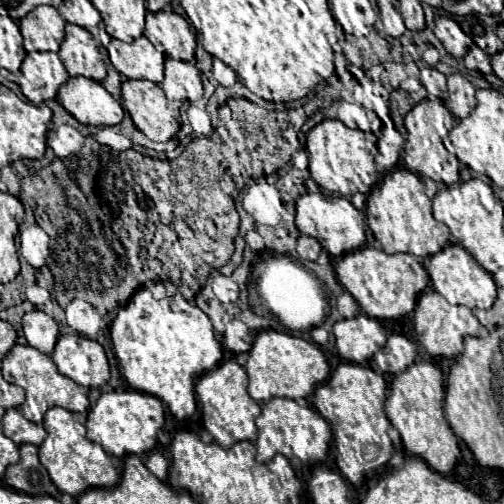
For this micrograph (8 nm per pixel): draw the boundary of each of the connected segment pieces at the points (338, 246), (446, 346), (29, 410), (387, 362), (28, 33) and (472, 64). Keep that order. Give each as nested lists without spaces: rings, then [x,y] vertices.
[[[303,194],[297,198],[295,226],[301,234],[313,236],[333,258],[341,258],[365,246],[365,214],[359,212],[347,198],[335,194]]]
[[[425,290],[415,306],[415,336],[431,356],[455,358],[463,352],[463,336],[479,336],[479,320],[467,306],[449,304],[439,292]]]
[[[15,344],[9,350],[9,354],[3,358],[1,370],[3,370],[5,380],[9,380],[11,384],[17,384],[25,390],[25,402],[23,402],[21,410],[23,410],[23,416],[35,424],[41,424],[45,412],[53,406],[61,406],[71,412],[85,412],[89,408],[89,398],[87,398],[85,388],[79,386],[77,382],[73,382],[71,378],[59,374],[51,356],[41,354],[37,348]]]
[[[391,334],[385,348],[375,352],[375,362],[381,368],[381,372],[399,374],[409,364],[413,364],[415,354],[417,354],[417,344],[415,342],[407,340],[401,334]]]
[[[37,6],[19,22],[26,52],[57,52],[65,38],[65,20],[53,6]]]
[[[475,44],[469,48],[469,52],[467,52],[467,56],[465,56],[465,66],[467,66],[469,70],[479,70],[479,72],[483,72],[484,75],[493,72],[490,64],[490,56],[487,56],[487,54],[485,54],[479,46],[475,46]]]

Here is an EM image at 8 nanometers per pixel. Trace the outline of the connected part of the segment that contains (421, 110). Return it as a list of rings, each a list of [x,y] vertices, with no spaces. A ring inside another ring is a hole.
[[[427,98],[405,114],[405,128],[407,128],[405,164],[407,168],[419,176],[431,178],[435,182],[444,182],[447,186],[459,182],[458,159],[445,150],[442,140],[442,137],[446,137],[450,131],[449,122],[452,122],[452,115],[443,103]]]

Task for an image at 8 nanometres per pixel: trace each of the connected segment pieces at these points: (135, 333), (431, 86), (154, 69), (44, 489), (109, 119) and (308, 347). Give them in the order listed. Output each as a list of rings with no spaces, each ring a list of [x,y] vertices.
[[[169,280],[147,282],[119,308],[111,322],[111,342],[129,386],[161,398],[177,420],[195,412],[195,382],[201,374],[217,368],[223,358],[209,316],[189,304]]]
[[[421,68],[421,76],[419,76],[421,84],[427,88],[429,96],[435,96],[439,100],[447,98],[447,84],[445,84],[445,76],[435,70],[435,68]]]
[[[139,36],[133,42],[111,40],[107,46],[111,64],[127,78],[145,78],[155,84],[163,80],[163,60],[165,56],[153,48],[153,44]]]
[[[21,444],[19,452],[21,452],[21,460],[17,464],[11,464],[5,470],[5,482],[11,488],[25,492],[25,494],[33,494],[33,496],[47,494],[53,498],[61,498],[61,492],[55,488],[47,470],[39,462],[37,446],[35,444]]]
[[[75,76],[61,84],[57,100],[81,124],[115,126],[123,120],[121,104],[101,86],[101,82],[85,76]]]
[[[275,330],[257,332],[253,348],[249,350],[249,360],[245,364],[245,370],[249,376],[247,392],[257,402],[259,400],[267,402],[275,396],[291,400],[305,398],[315,390],[317,384],[325,382],[330,375],[329,364],[317,344]]]

